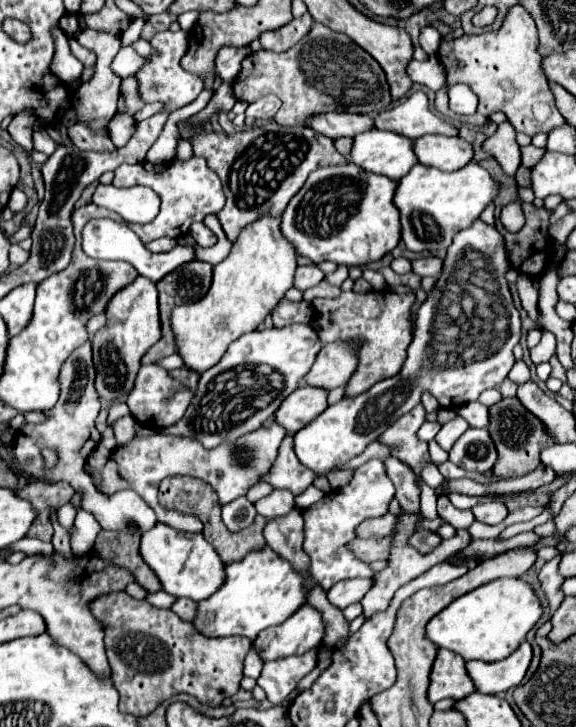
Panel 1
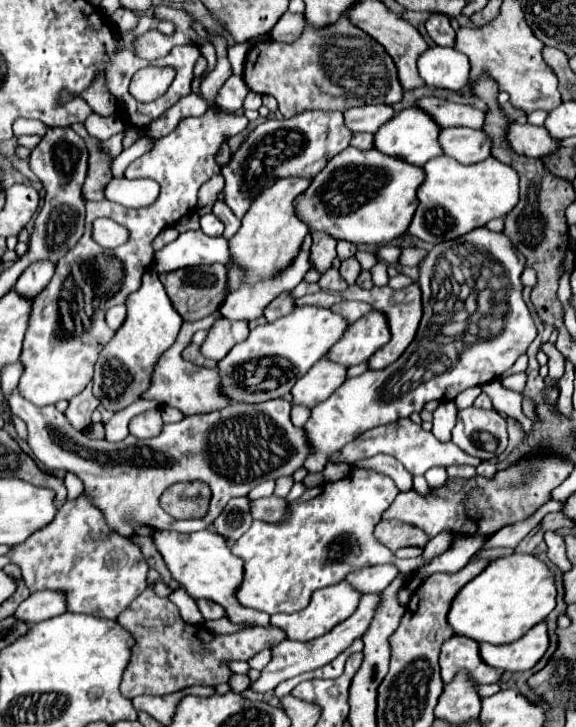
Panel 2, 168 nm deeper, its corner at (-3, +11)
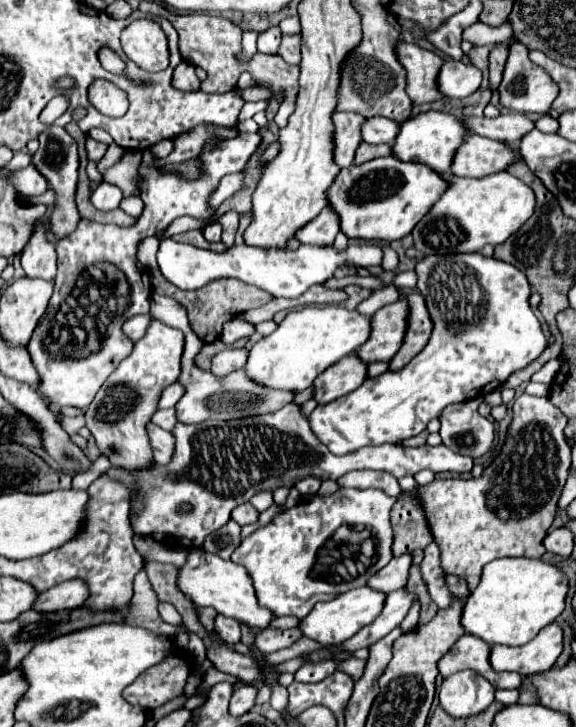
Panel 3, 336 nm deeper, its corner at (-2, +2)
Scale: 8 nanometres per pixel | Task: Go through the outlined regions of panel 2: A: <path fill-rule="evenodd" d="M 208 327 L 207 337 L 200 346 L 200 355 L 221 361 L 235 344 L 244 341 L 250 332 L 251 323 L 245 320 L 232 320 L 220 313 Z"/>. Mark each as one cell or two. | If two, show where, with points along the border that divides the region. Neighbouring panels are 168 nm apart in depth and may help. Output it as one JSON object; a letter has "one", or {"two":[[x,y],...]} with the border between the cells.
{"A":"one"}

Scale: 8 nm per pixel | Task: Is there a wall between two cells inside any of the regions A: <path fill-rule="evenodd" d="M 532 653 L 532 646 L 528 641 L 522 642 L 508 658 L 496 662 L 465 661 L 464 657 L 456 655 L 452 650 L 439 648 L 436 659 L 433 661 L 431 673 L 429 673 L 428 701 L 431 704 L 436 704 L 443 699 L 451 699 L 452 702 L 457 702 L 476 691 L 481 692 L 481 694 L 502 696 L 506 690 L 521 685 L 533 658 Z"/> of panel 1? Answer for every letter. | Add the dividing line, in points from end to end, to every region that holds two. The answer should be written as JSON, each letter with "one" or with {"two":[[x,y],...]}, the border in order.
{"A":{"two":[[466,661],[464,667],[476,690]]}}

